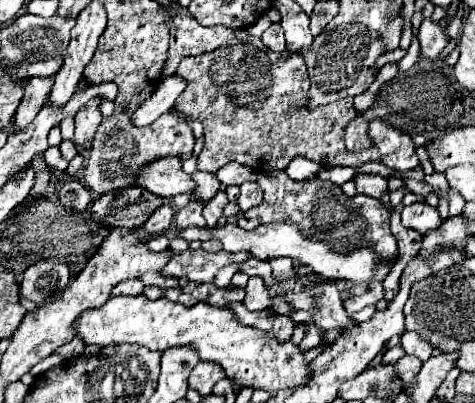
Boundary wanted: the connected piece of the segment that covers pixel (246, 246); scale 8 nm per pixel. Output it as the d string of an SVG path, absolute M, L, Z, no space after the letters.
M227 222L225 226L211 228L211 230L205 230L205 228L199 228L199 226L189 226L185 230L179 230L177 236L185 238L187 242L193 242L193 240L203 242L203 240L215 238L215 240L223 242L223 248L227 252L247 252L257 260L273 260L273 258L279 258L279 256L289 256L289 258L297 260L299 264L309 266L315 274L323 276L325 280L339 280L341 278L341 280L351 280L355 284L365 284L365 282L369 282L373 278L373 274L375 274L375 270L379 266L379 256L375 256L375 252L371 248L357 248L357 250L351 250L351 252L337 252L337 250L327 248L327 244L321 242L321 240L313 242L311 238L301 234L295 224L283 224L283 222L257 226L251 232L239 228L233 222Z

